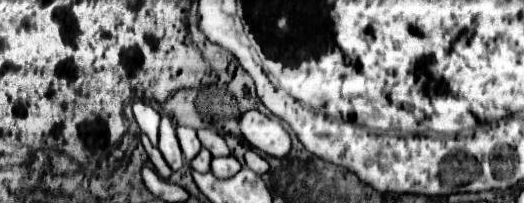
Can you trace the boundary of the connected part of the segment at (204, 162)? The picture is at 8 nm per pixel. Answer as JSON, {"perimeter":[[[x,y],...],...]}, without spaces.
{"perimeter":[[[201,148],[201,152],[191,160],[191,168],[195,170],[195,172],[201,172],[201,174],[205,174],[205,172],[209,172],[209,162],[211,162],[211,154],[205,150],[205,148]]]}

